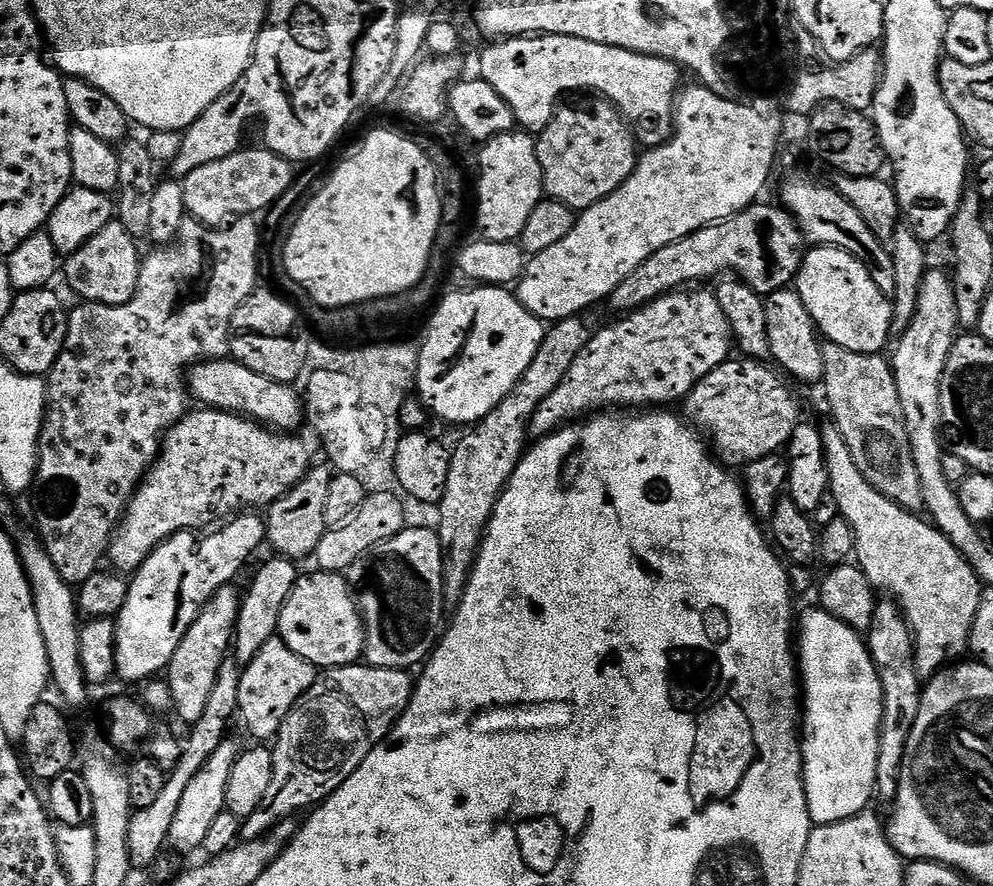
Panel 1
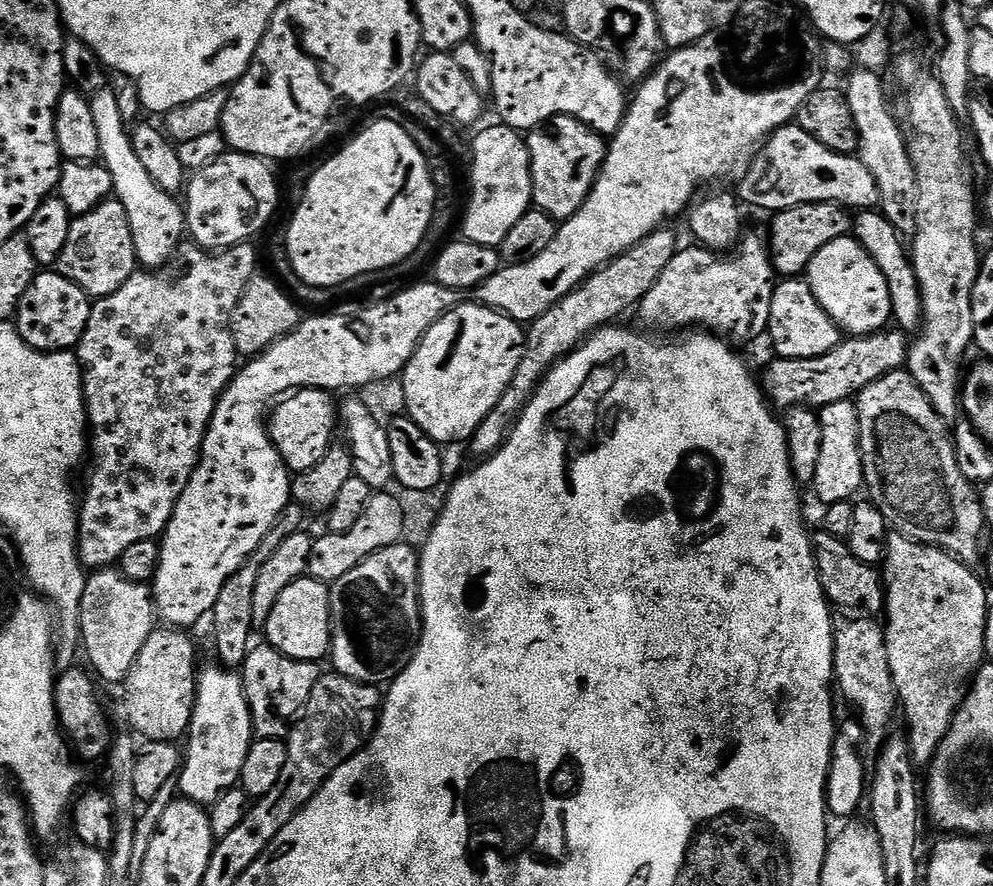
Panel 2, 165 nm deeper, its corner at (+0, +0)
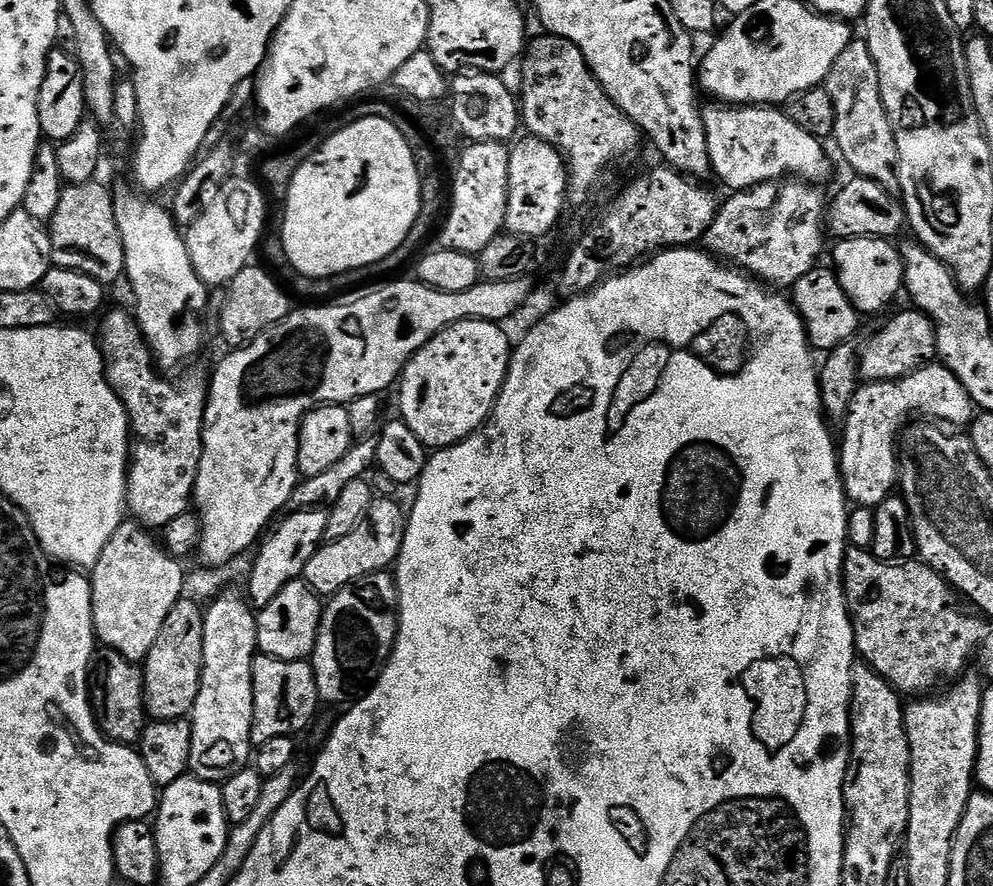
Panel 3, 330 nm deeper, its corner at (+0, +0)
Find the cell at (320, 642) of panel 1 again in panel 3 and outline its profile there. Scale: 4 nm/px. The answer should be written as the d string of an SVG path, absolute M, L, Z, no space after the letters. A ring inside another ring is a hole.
M303 578L282 586L282 591L256 618L256 646L263 655L279 660L308 660L314 649L320 629L321 597L316 595Z

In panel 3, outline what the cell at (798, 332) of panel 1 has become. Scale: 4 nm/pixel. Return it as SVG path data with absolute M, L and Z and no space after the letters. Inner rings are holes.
M817 266L810 270L810 274L802 274L802 278L798 278L798 282L790 289L790 299L796 307L796 313L802 318L809 345L817 353L827 354L833 348L849 343L860 328L861 313L850 302L846 290L842 290L831 267Z

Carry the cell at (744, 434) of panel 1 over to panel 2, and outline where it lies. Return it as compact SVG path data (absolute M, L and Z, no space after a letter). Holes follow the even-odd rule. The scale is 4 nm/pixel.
M885 330L875 332L873 336L841 339L838 347L830 350L830 354L822 354L822 358L810 358L809 360L773 359L773 364L765 370L764 376L762 375L762 387L765 397L777 409L781 408L780 410L787 410L797 406L811 406L819 410L827 404L852 400L859 396L861 390L866 386L870 386L870 382L878 382L878 378L888 376L892 372L901 371L907 365L909 347L910 340L905 333L899 330Z

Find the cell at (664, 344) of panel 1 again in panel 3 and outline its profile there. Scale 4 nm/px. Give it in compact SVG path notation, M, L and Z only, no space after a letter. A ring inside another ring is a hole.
M789 179L787 182L773 182L771 184L759 184L746 192L732 192L729 200L719 205L716 210L716 217L710 226L710 230L706 230L702 241L703 247L707 249L711 255L719 258L724 262L731 262L735 267L745 271L749 276L763 282L772 290L790 290L798 282L798 278L802 278L802 274L810 274L812 268L817 267L820 255L824 252L824 232L826 236L826 196L824 200L824 192L819 183L809 182L807 180Z

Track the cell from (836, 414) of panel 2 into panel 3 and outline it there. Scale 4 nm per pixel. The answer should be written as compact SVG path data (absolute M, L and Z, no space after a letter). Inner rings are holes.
M939 362L926 364L900 380L861 383L842 421L844 441L841 439L838 444L840 477L844 492L853 505L874 510L885 498L893 495L900 474L896 431L909 423L907 420L911 418L912 411L920 416L928 416L924 418L929 421L943 422L945 425L968 426L974 419L970 394L966 394L962 382L958 382L958 378L954 378L954 374Z

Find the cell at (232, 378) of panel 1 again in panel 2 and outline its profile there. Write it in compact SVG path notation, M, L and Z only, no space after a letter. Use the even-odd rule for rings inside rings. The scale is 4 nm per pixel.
M301 388L281 399L271 409L266 420L268 435L272 437L274 446L284 459L289 473L310 471L327 454L328 447L334 440L332 431L336 428L336 410L338 414L338 404L336 406L332 401L332 396L331 391L322 388Z

